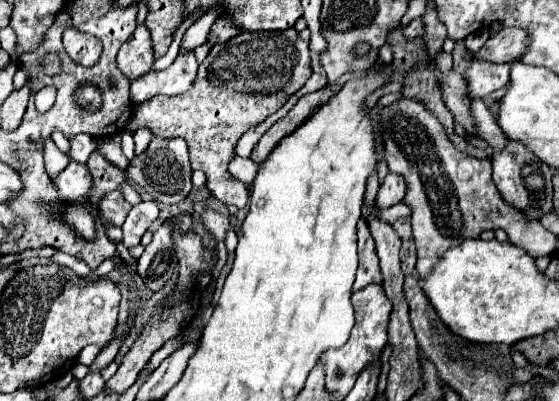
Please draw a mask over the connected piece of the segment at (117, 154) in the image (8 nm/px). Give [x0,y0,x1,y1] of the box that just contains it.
[97,134,129,170]

